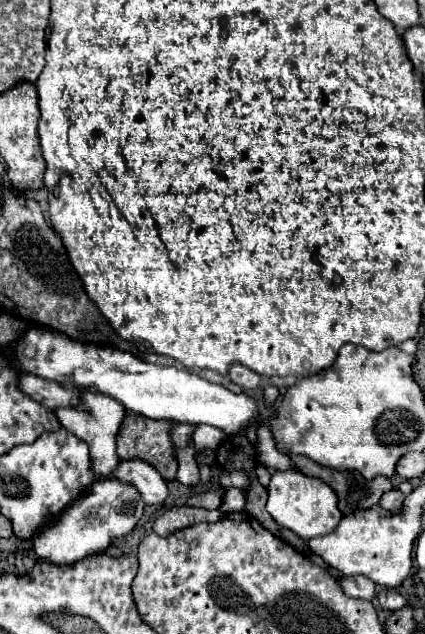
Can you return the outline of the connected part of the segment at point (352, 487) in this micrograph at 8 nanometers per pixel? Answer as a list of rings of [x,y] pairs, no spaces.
[[[291,455],[291,461],[301,473],[325,481],[337,493],[339,509],[343,515],[377,505],[381,495],[393,487],[389,477],[381,475],[367,481],[357,471],[337,471],[331,467],[323,467],[305,455]]]

